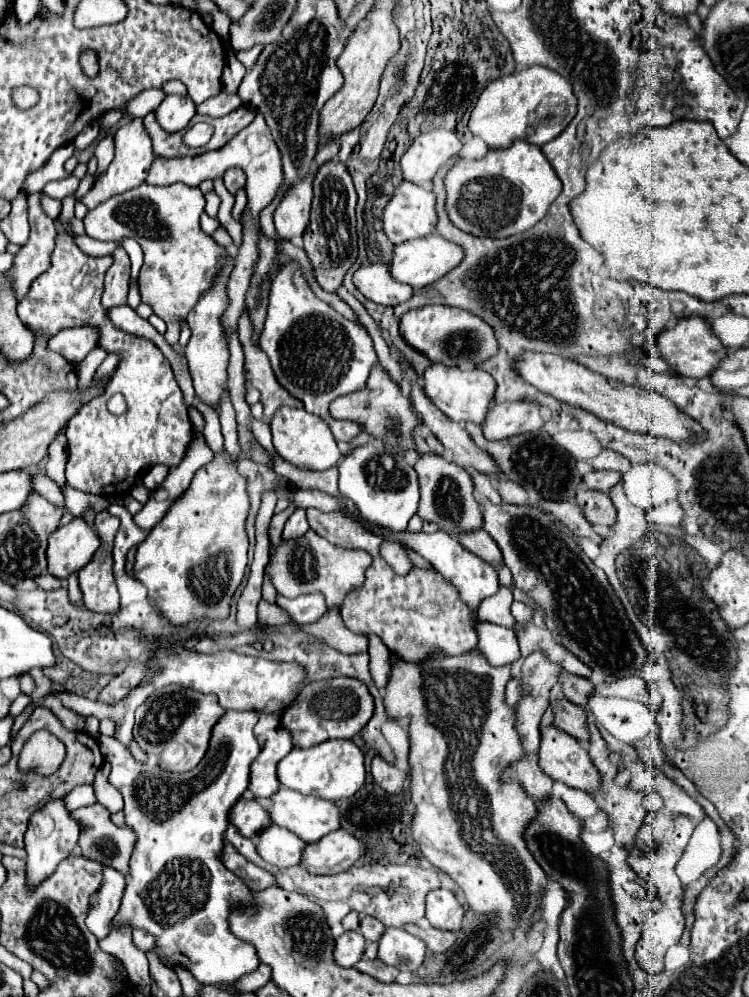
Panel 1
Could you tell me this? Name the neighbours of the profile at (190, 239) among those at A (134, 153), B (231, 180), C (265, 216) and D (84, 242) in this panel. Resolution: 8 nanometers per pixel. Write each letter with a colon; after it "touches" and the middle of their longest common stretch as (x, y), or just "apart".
A: touches (115, 195)
B: apart
C: apart
D: touches (95, 238)

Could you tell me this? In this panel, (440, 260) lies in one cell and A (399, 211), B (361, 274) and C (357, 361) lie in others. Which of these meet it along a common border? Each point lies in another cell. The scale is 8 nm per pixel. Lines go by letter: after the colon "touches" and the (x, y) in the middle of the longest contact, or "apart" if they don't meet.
A: touches (414, 238)
B: touches (399, 281)
C: apart

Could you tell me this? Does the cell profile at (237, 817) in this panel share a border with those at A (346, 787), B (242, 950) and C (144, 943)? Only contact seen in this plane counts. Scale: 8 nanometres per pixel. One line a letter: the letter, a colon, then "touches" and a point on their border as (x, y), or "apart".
A: apart
B: touches (232, 809)
C: apart

